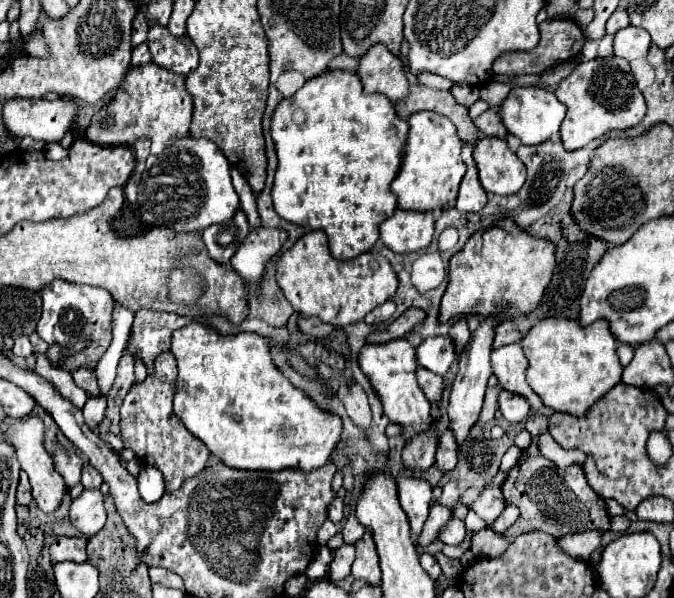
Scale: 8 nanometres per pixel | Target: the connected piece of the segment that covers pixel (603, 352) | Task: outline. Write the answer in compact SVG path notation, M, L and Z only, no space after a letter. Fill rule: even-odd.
M546 318L526 334L522 348L528 358L526 382L540 396L542 404L554 412L582 418L596 400L622 380L622 364L616 354L618 342L604 320L582 328L578 322L564 318Z

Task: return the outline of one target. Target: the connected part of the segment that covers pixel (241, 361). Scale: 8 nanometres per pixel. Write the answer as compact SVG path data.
M192 322L174 332L170 352L178 360L174 414L188 432L200 438L226 466L270 472L300 468L302 472L312 472L330 460L342 434L342 420L336 414L320 410L302 390L290 384L290 380L272 364L266 338L254 332L220 336L208 326Z

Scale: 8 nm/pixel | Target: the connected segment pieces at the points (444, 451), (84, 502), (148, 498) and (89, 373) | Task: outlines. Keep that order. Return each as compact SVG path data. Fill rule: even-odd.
M447 430L439 435L438 454L436 454L436 466L442 474L450 472L457 464L456 439L452 432Z
M84 490L70 506L70 520L84 536L94 536L106 522L104 494L100 490Z
M142 464L140 474L138 474L138 488L140 494L144 498L144 502L156 502L162 498L162 494L166 492L166 484L164 484L164 476L158 468Z
M84 366L82 370L72 372L72 378L74 378L76 386L80 386L80 388L88 394L88 398L96 398L96 396L100 396L100 386L98 386L94 368L86 368L86 366Z

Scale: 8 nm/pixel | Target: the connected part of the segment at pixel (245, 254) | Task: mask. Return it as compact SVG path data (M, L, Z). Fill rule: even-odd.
M256 228L242 240L236 254L232 256L232 268L246 280L246 286L254 290L264 274L266 262L284 246L288 240L282 228Z

